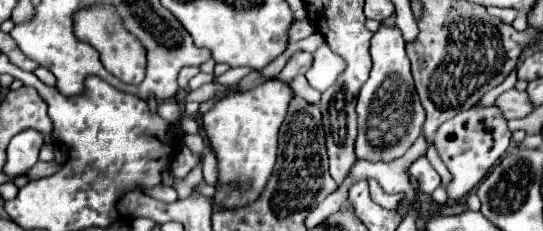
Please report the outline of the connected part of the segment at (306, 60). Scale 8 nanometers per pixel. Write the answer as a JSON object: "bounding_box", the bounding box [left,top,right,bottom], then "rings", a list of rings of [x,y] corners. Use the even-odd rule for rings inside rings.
{"bounding_box":[277,51,313,83],"rings":[[[299,51],[299,53],[295,53],[295,55],[287,61],[287,65],[285,65],[283,71],[277,75],[277,79],[283,81],[283,83],[289,83],[289,79],[293,79],[295,75],[307,73],[311,65],[313,65],[313,53]]]}

